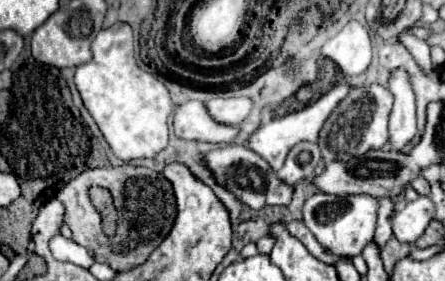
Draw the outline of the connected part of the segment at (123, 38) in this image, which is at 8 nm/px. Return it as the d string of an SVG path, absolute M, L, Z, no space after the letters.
M117 22L99 30L91 42L91 52L93 58L79 64L75 70L75 86L103 138L123 162L155 158L169 144L169 116L173 112L173 102L158 76L147 68L140 68L131 26L127 22Z

